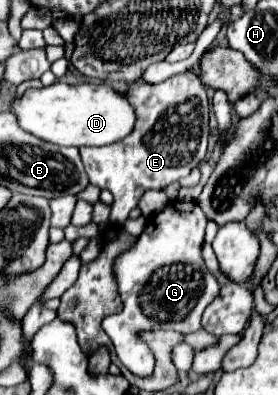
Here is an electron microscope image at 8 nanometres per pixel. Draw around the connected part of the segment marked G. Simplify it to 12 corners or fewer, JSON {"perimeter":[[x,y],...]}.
{"perimeter":[[170,202],[116,258],[124,310],[104,318],[120,362],[152,376],[140,334],[200,330],[220,292],[206,216]]}

